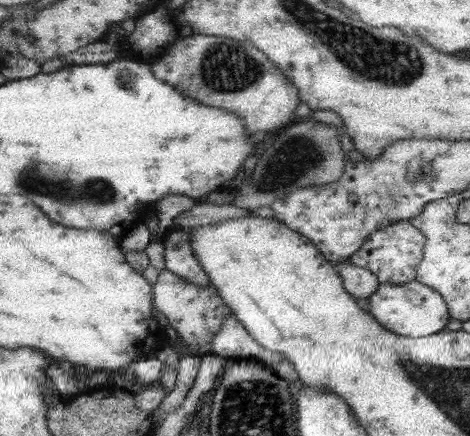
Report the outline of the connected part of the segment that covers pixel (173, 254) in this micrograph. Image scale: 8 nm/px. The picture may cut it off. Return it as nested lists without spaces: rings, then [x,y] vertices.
[[[170,229],[161,239],[161,243],[164,270],[198,287],[204,287],[209,283],[206,272],[195,258],[191,245],[189,245],[187,229]]]

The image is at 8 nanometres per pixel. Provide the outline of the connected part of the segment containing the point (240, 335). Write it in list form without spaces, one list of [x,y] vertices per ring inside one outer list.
[[[233,314],[229,315],[210,342],[210,352],[224,359],[245,359],[275,366],[285,357],[259,346]]]

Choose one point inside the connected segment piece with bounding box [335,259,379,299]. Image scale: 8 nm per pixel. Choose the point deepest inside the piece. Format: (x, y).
(358, 282)

